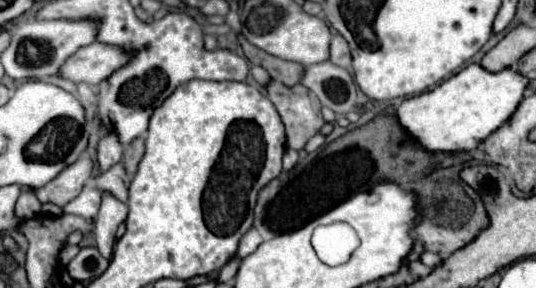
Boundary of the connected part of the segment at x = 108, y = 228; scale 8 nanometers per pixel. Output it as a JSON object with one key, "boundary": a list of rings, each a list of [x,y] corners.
{"boundary":[[[102,193],[102,203],[100,203],[100,213],[94,219],[94,237],[96,237],[96,247],[98,251],[110,259],[112,249],[116,243],[116,229],[120,223],[126,221],[128,215],[128,205],[118,201],[110,193]]]}

